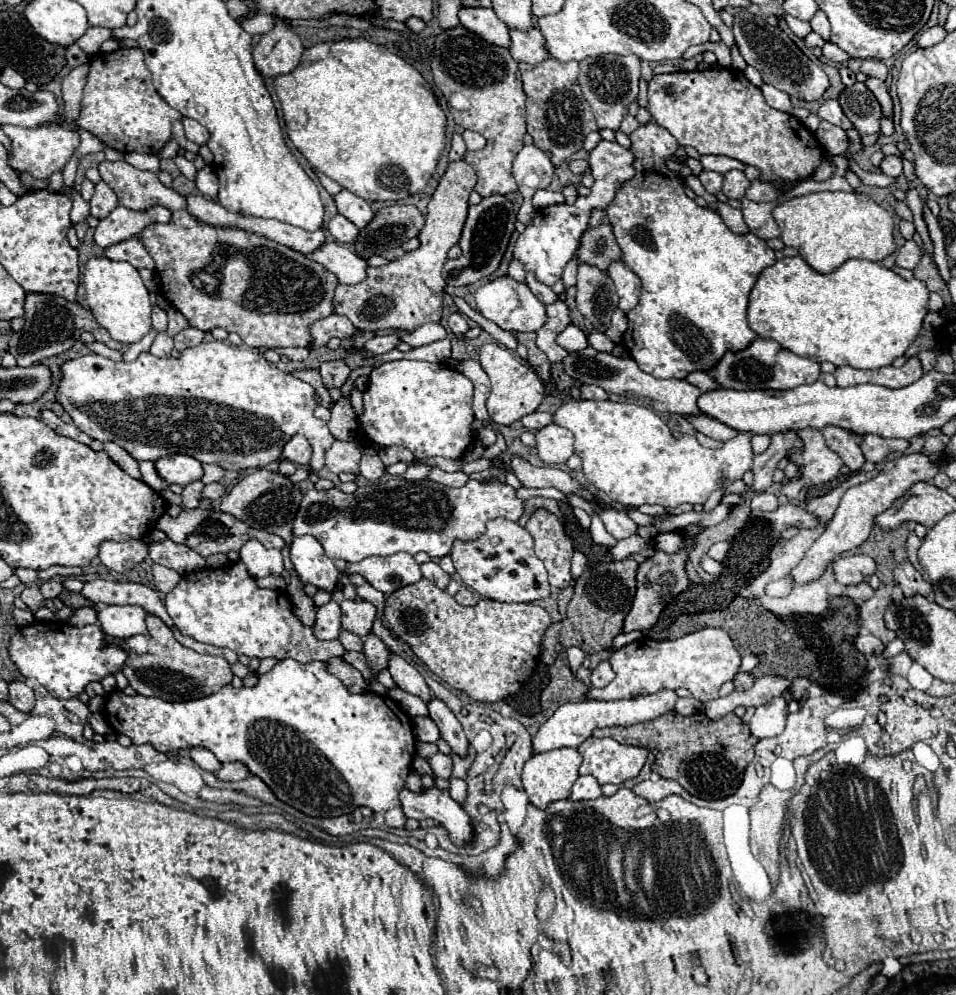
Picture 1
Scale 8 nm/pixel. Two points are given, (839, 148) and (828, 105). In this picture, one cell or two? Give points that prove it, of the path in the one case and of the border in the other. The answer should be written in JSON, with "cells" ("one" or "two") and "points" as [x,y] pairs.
{"cells":"two","points":[[822,120],[826,120],[827,122],[834,124],[835,126],[840,126],[843,130],[846,131]]}

